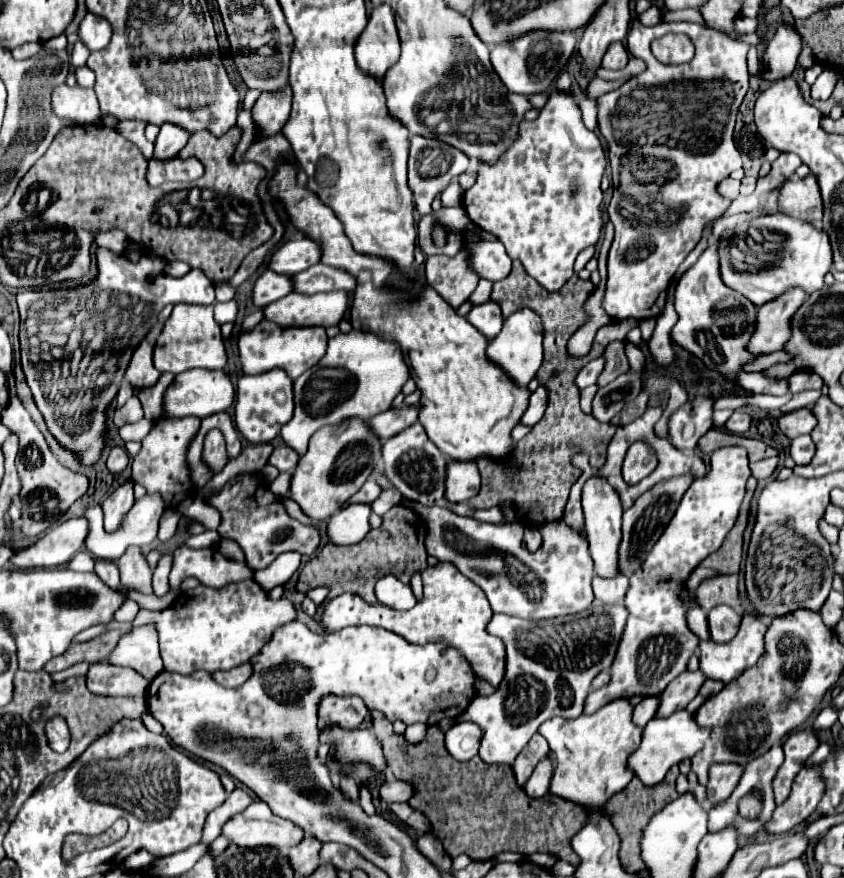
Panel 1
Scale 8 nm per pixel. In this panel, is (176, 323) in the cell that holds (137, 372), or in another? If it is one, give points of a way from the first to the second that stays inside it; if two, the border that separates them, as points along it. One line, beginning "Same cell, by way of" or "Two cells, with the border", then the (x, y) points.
Two cells, with the border (161, 374), (154, 367), (153, 350), (162, 327), (166, 323), (166, 319), (170, 317), (170, 313), (174, 309), (174, 305)

